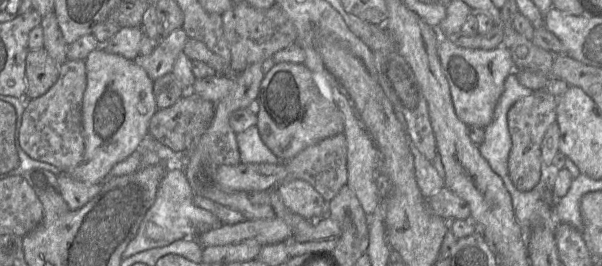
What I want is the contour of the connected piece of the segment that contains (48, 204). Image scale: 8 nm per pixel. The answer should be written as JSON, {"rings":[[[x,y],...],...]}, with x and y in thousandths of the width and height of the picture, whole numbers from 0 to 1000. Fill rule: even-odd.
{"rings":[[[55,635],[37,665],[51,695],[71,771],[71,827],[90,827],[116,789],[98,722],[96,658],[75,635]]]}

